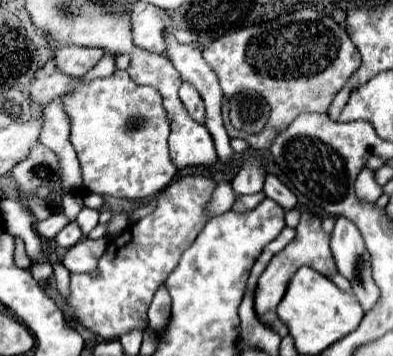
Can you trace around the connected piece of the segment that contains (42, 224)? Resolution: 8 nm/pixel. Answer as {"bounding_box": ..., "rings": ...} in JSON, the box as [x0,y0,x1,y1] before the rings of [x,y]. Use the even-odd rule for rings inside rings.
{"bounding_box":[35,215,69,239],"rings":[[[51,215],[49,219],[39,221],[39,223],[35,225],[35,229],[37,229],[37,233],[39,233],[41,237],[45,237],[45,239],[53,239],[53,237],[55,237],[67,223],[69,223],[69,221],[65,219],[65,215]]]}

